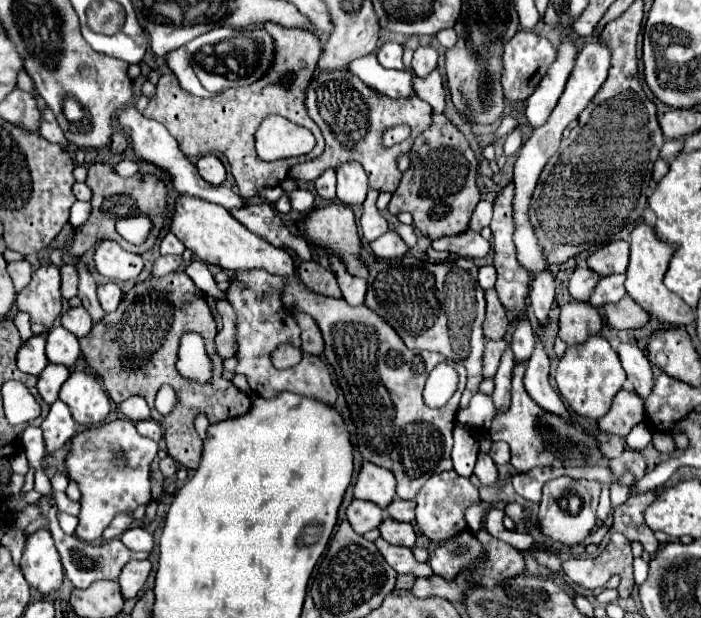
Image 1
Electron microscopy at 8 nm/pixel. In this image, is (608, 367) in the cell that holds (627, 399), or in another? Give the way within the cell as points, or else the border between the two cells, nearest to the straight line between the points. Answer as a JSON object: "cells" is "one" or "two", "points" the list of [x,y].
{"cells":"two","points":[[596,423],[598,420],[600,420],[600,418],[603,418],[610,411],[614,396],[616,396],[616,394],[627,385]]}

